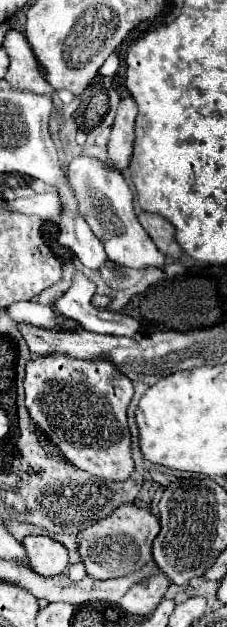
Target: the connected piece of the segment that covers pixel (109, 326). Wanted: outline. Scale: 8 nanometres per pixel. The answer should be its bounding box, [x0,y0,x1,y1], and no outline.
[55,274,141,340]

